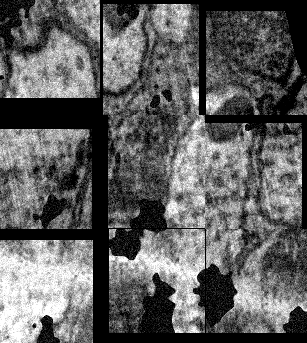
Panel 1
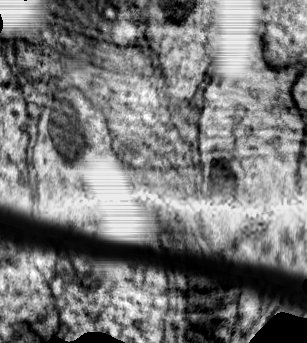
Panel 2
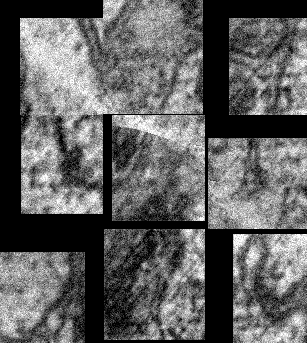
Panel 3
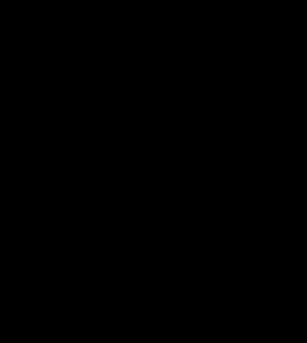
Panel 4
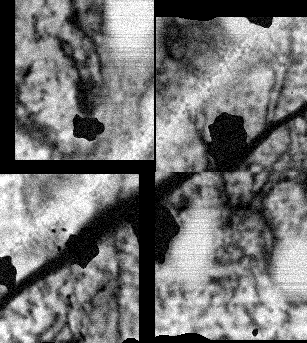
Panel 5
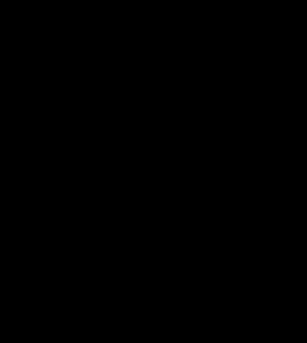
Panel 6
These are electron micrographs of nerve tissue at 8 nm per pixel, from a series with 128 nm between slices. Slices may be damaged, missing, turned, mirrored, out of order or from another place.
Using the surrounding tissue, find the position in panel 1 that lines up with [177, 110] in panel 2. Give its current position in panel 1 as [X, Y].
[116, 81]

